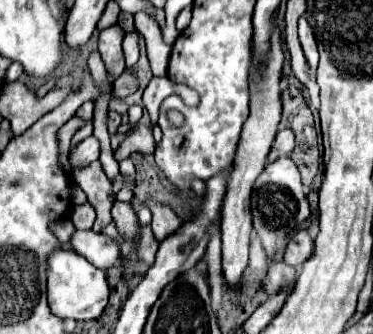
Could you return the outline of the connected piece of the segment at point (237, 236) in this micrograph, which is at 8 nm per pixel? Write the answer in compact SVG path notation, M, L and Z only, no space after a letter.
M277 29L277 33L273 35L273 49L269 49L269 57L265 57L265 73L261 73L261 81L253 81L253 65L257 65L257 53L251 53L251 67L249 67L249 119L243 125L241 131L241 139L235 151L235 161L233 161L233 173L229 173L229 185L227 185L227 193L223 197L223 207L221 207L221 237L223 237L223 275L227 279L227 283L231 287L239 285L239 279L247 267L247 257L249 257L249 233L251 233L251 211L249 211L249 199L251 199L251 189L255 179L261 175L261 171L265 169L267 163L267 155L269 149L273 145L273 139L277 135L277 125L281 121L281 89L279 89L279 81L281 81L281 67L285 61L283 49L281 49L281 33Z

